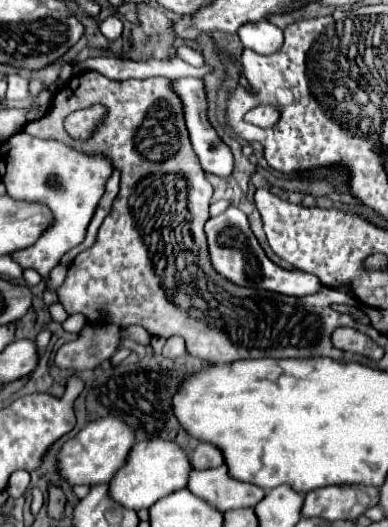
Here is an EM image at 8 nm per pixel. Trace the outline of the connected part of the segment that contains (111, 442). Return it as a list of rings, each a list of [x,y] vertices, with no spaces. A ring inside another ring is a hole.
[[[104,417],[88,423],[76,437],[68,439],[56,455],[56,473],[70,485],[102,485],[124,465],[128,451],[134,445],[132,429],[116,417]]]

